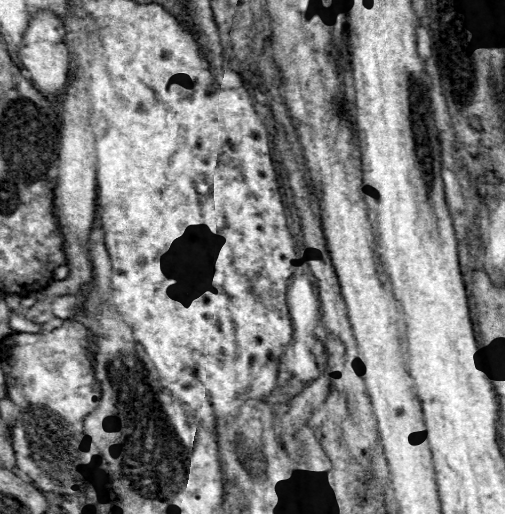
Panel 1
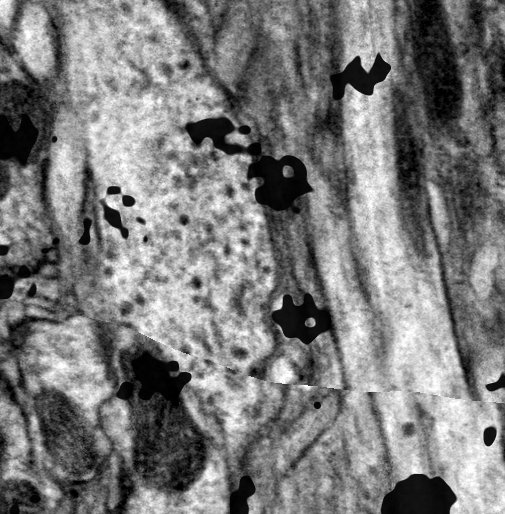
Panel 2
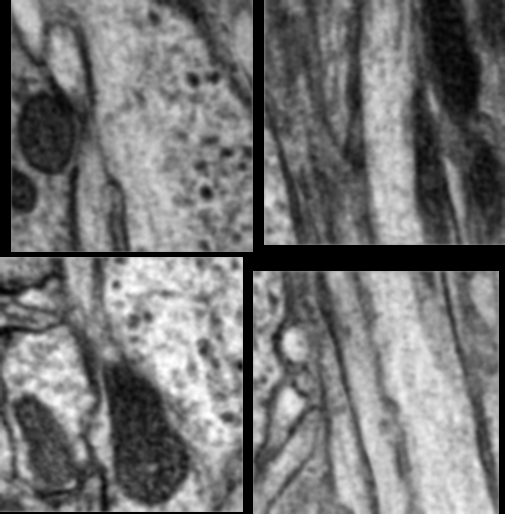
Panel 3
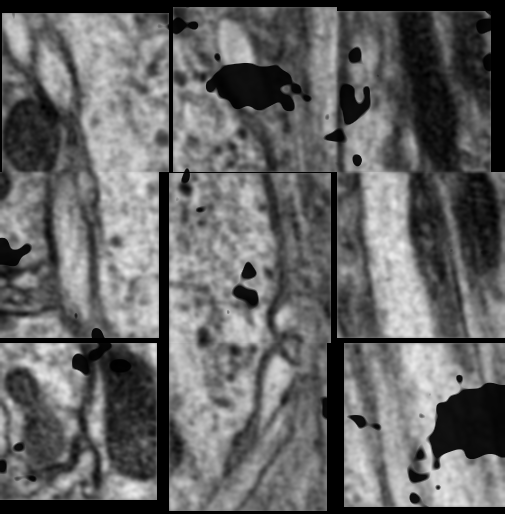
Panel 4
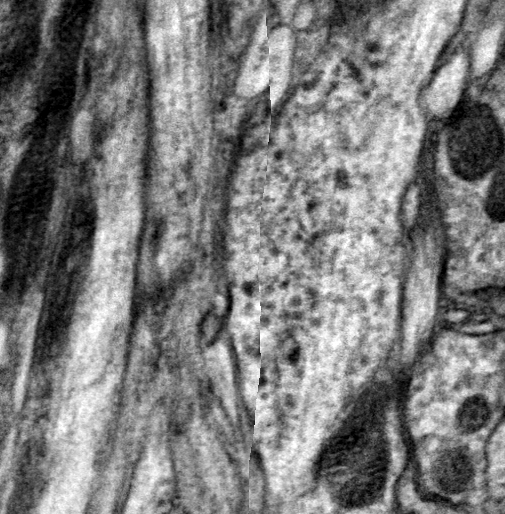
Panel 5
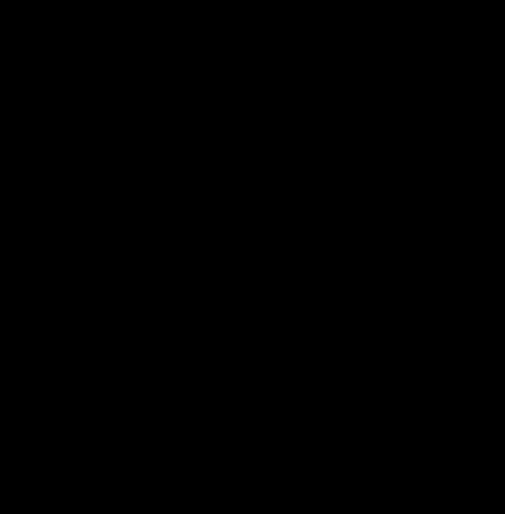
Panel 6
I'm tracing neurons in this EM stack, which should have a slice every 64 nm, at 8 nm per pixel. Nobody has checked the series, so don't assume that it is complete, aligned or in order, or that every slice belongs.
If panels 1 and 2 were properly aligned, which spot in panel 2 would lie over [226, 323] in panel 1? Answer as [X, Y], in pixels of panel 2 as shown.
[211, 336]

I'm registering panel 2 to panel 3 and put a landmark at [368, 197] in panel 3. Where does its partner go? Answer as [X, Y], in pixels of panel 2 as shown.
[351, 222]

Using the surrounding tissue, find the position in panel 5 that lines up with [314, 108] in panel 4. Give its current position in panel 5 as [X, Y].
[194, 87]

